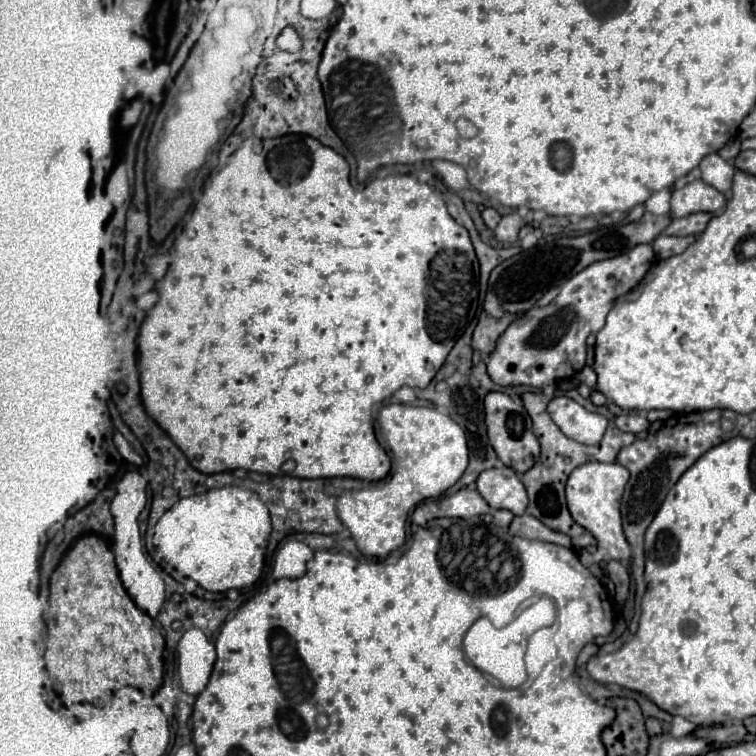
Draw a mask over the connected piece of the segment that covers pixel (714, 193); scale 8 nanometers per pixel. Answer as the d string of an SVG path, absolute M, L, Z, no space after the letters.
M703 180L689 182L687 186L673 190L671 194L671 218L689 216L693 212L719 212L723 210L727 198L713 186L705 184Z

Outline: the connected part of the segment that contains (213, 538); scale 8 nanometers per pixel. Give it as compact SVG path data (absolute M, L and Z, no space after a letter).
M239 486L213 488L171 506L155 526L155 546L177 572L193 578L209 592L251 586L263 570L267 538L271 534L269 510L261 498Z

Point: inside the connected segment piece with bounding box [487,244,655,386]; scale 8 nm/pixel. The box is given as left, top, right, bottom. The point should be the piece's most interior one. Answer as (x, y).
(547, 344)

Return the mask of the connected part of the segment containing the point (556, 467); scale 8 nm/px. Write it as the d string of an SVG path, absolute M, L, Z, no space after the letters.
M525 392L523 396L523 404L525 404L525 410L529 412L531 420L533 420L533 432L535 436L539 438L539 444L541 444L541 456L537 460L537 464L527 470L523 474L523 484L527 488L527 494L529 494L529 506L527 506L527 512L531 516L535 516L537 520L541 520L545 526L549 526L551 530L557 530L557 532L563 532L563 534L569 534L571 540L573 540L573 548L575 550L581 550L581 548L587 548L591 544L597 544L595 536L585 530L583 526L579 526L569 510L567 510L567 502L565 502L565 484L567 484L567 478L569 474L581 466L581 464L587 464L587 462L615 462L617 460L617 454L621 452L623 446L631 444L635 440L635 434L625 434L621 432L617 426L615 426L615 418L611 414L607 414L609 418L609 428L607 428L607 438L597 444L597 446L585 446L585 444L579 444L575 440L569 440L561 428L551 420L549 412L547 412L547 402L551 400L549 392Z

